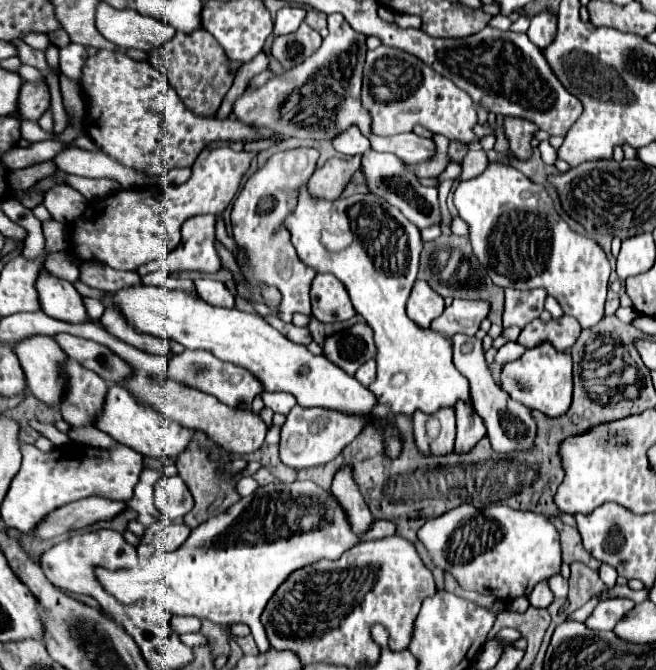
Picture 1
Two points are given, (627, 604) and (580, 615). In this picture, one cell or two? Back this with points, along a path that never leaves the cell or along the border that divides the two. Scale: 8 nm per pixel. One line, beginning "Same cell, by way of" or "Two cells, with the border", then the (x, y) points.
Two cells, with the border (585, 623), (586, 619), (588, 619), (588, 617), (592, 615), (594, 607), (596, 607), (596, 605), (598, 605), (600, 601)

